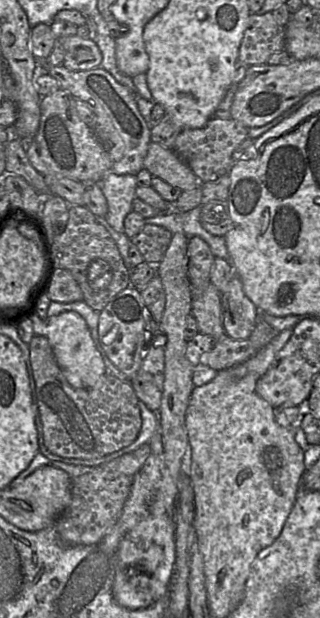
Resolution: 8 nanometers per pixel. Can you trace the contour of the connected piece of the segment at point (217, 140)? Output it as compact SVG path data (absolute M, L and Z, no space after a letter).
M211 118L204 127L183 129L172 150L188 165L200 183L215 181L228 175L233 167L233 152L248 137L248 128L234 119Z

